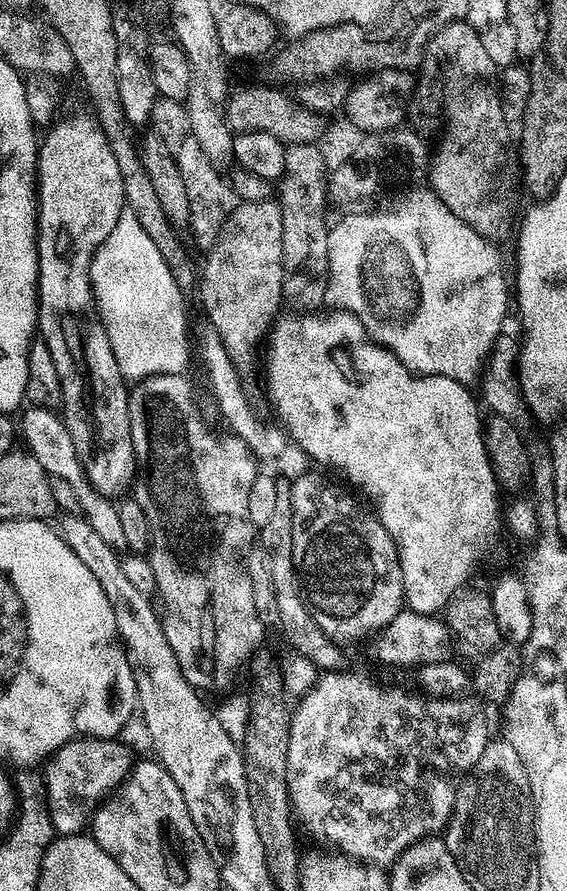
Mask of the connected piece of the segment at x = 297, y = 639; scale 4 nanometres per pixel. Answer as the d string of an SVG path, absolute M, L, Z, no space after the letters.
M268 550L269 560L272 561L272 573L274 574L275 598L278 605L278 628L281 628L285 640L294 648L297 655L306 657L309 664L322 672L333 671L343 673L351 664L338 645L330 637L326 636L319 624L314 620L313 613L304 599L300 585L296 578L296 569L293 566L293 550Z

